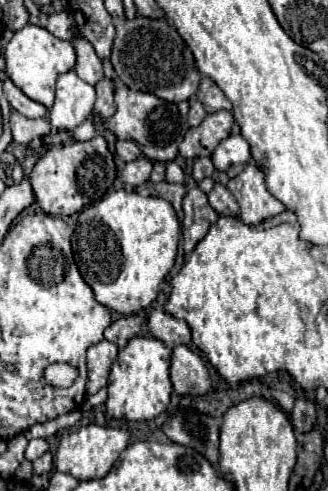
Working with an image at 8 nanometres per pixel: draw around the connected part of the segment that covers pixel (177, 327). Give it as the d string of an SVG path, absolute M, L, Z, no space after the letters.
M152 309L148 315L148 331L160 339L168 349L174 345L188 345L190 343L190 329L182 319L172 317L162 309Z

